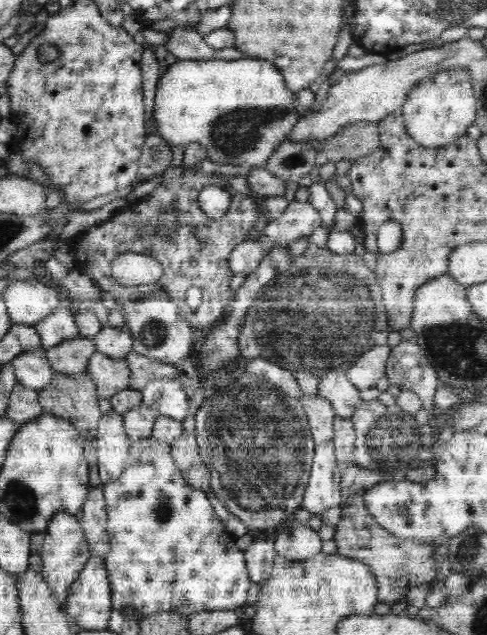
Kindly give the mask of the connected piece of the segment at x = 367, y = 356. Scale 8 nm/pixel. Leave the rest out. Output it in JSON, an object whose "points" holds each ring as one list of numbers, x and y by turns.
{"points":[[387,344,377,345,359,357,359,360,346,371,351,383,360,390,376,386,379,379,386,374,387,359,391,351]]}

